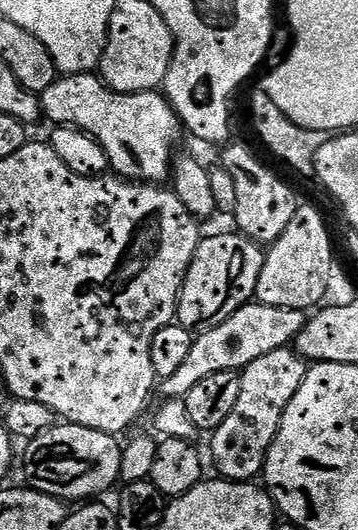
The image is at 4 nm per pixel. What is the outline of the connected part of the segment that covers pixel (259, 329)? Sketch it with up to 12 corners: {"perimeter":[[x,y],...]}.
{"perimeter":[[258,300],[202,331],[162,379],[186,398],[213,372],[242,372],[290,347],[308,315]]}

